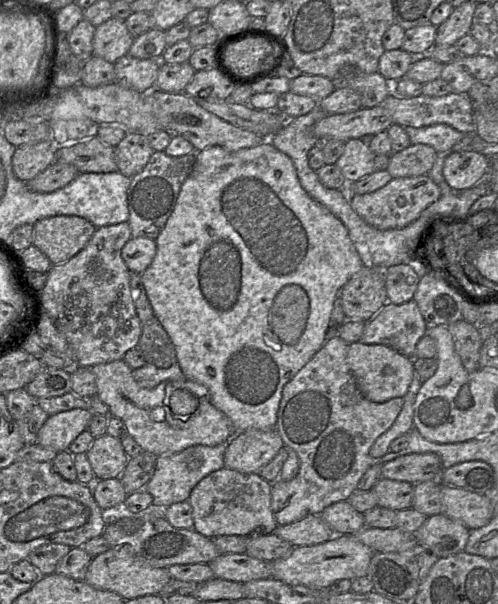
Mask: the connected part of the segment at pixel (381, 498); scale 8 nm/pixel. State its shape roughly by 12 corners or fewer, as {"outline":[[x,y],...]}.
{"outline":[[380,478],[371,489],[377,506],[412,508],[414,485]]}

